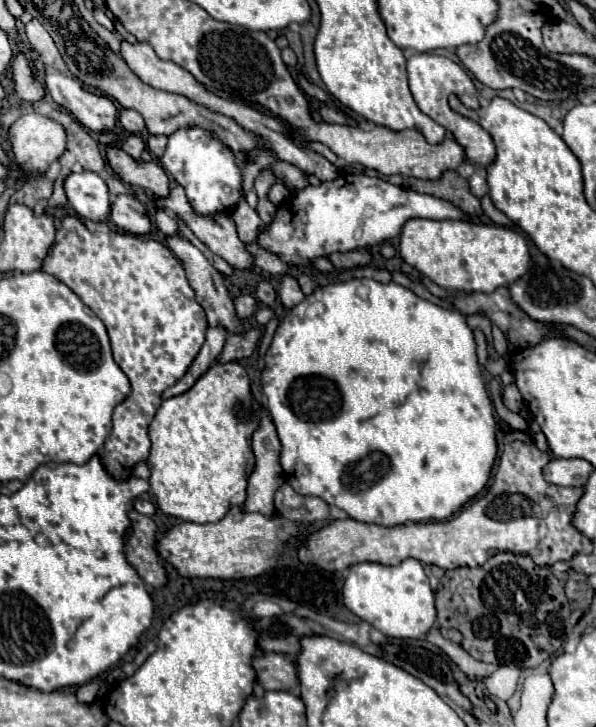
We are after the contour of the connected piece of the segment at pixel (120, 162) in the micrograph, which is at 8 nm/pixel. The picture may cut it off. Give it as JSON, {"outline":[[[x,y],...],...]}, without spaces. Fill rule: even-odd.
{"outline":[[[117,146],[107,148],[107,160],[123,182],[151,190],[157,198],[169,196],[169,176],[157,162],[137,162]]]}

